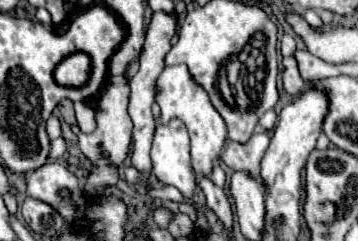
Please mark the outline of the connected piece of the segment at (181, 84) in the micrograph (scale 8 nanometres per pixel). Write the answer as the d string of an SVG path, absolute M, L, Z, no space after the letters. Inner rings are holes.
M165 66L161 76L157 78L155 88L157 88L155 102L161 108L159 122L167 124L173 118L179 118L185 122L189 136L191 136L191 158L193 158L195 174L209 176L213 162L219 158L221 148L223 148L225 138L227 138L225 122L223 122L221 114L213 108L209 94L205 92L205 88L201 88L201 84L197 84L193 80L193 76L189 76L189 68L185 68L185 66Z

